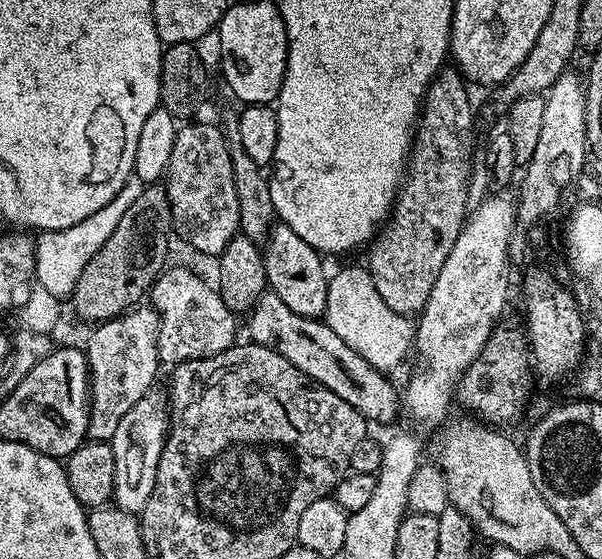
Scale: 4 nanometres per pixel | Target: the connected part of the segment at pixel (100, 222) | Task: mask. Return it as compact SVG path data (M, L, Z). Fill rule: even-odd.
M132 176L114 196L112 202L107 203L96 213L89 214L84 221L66 227L65 230L40 233L35 240L35 280L38 287L49 291L49 294L60 300L68 299L86 262L89 262L93 254L108 241L109 235L113 234L118 222L121 222L122 215L141 196L144 187L139 179Z

